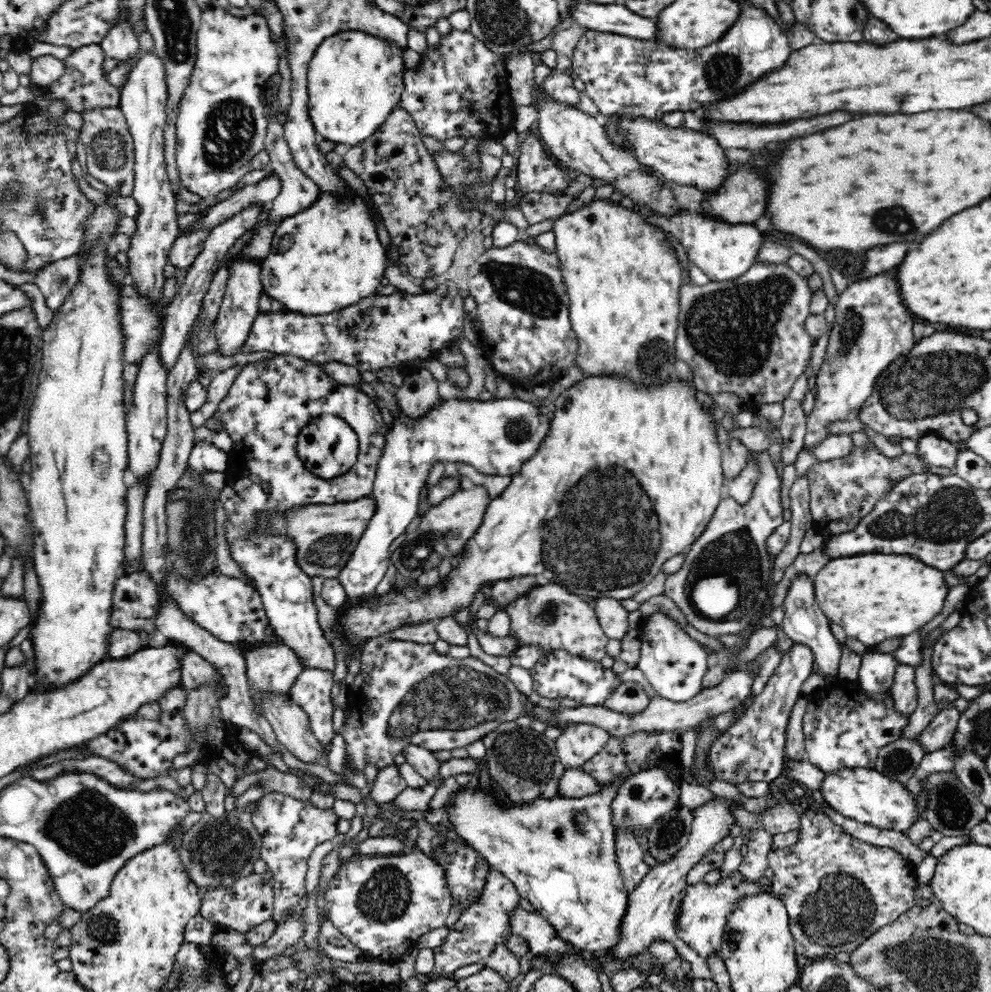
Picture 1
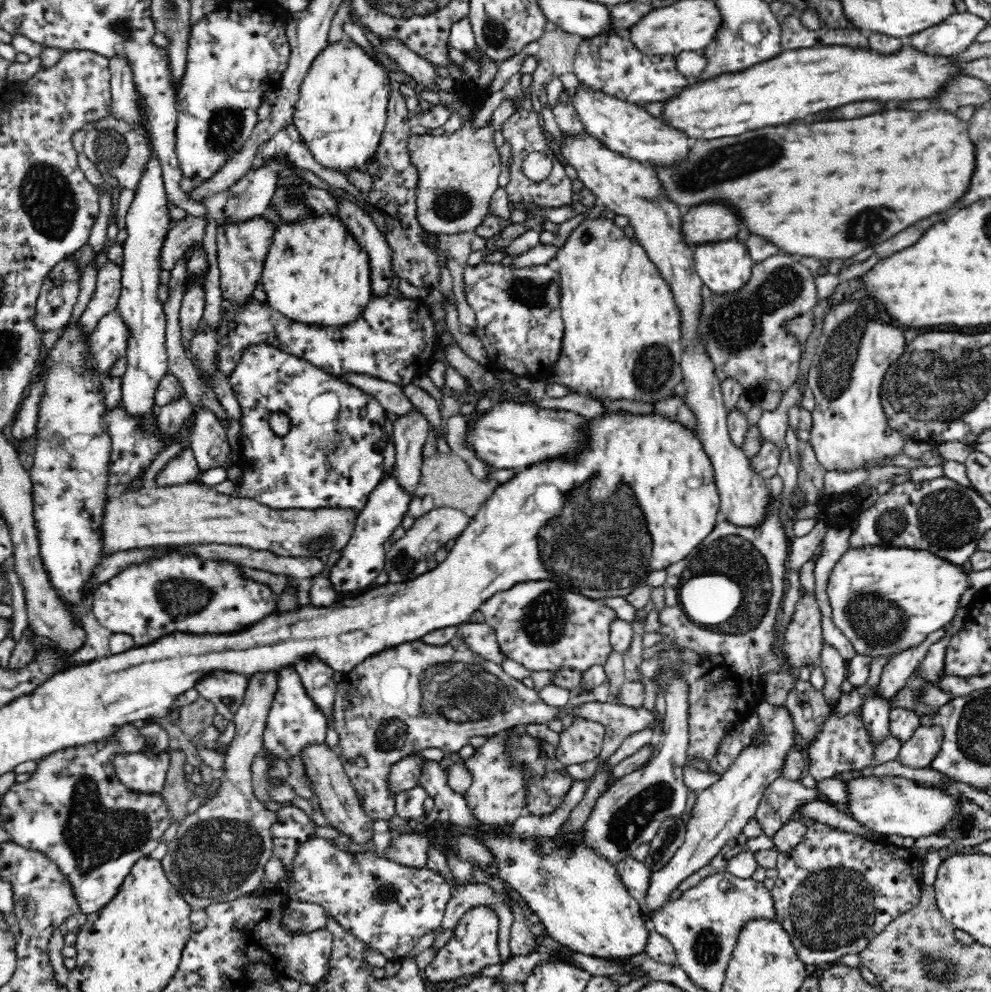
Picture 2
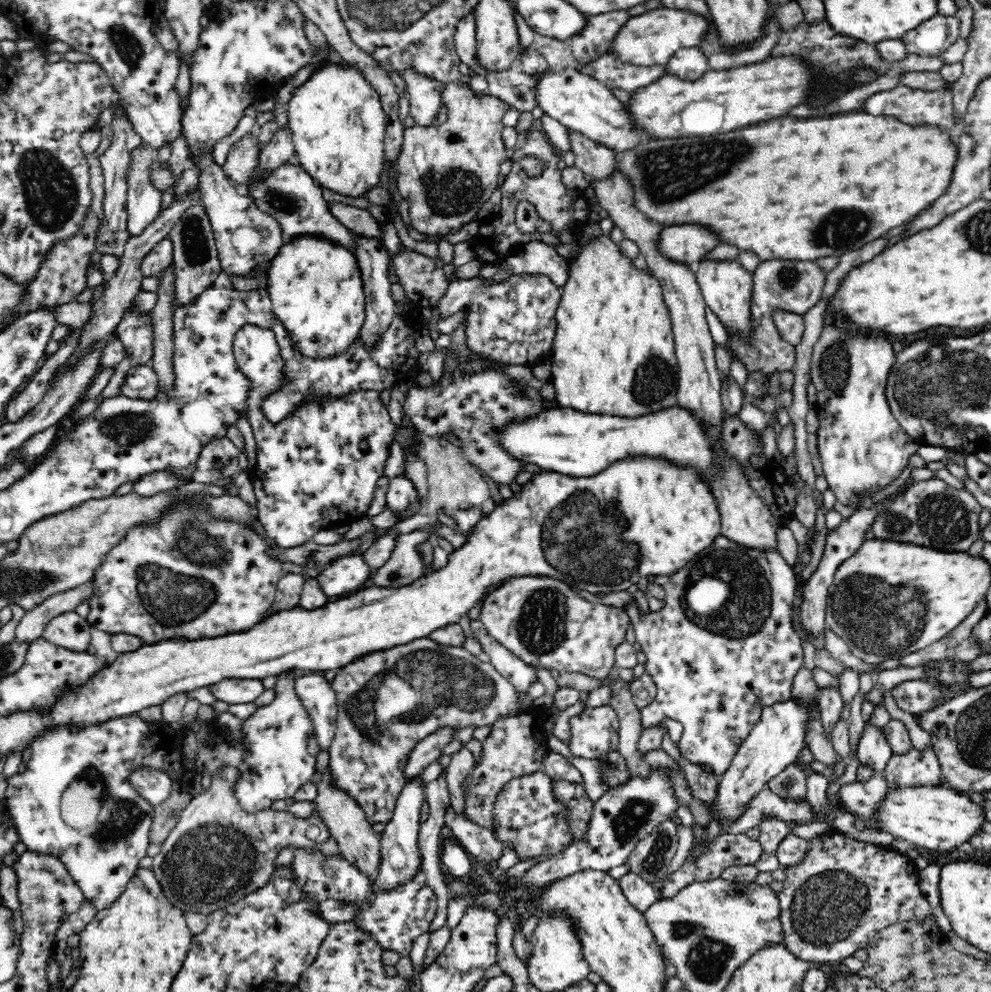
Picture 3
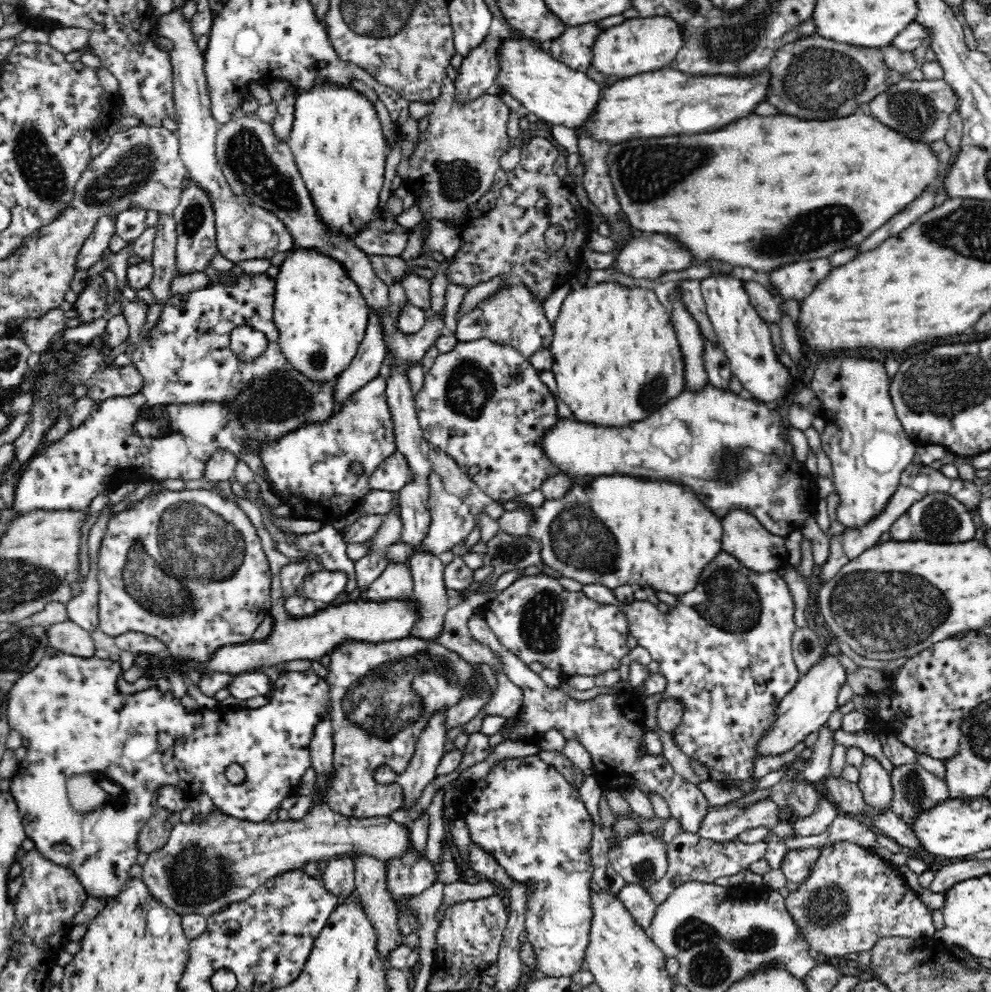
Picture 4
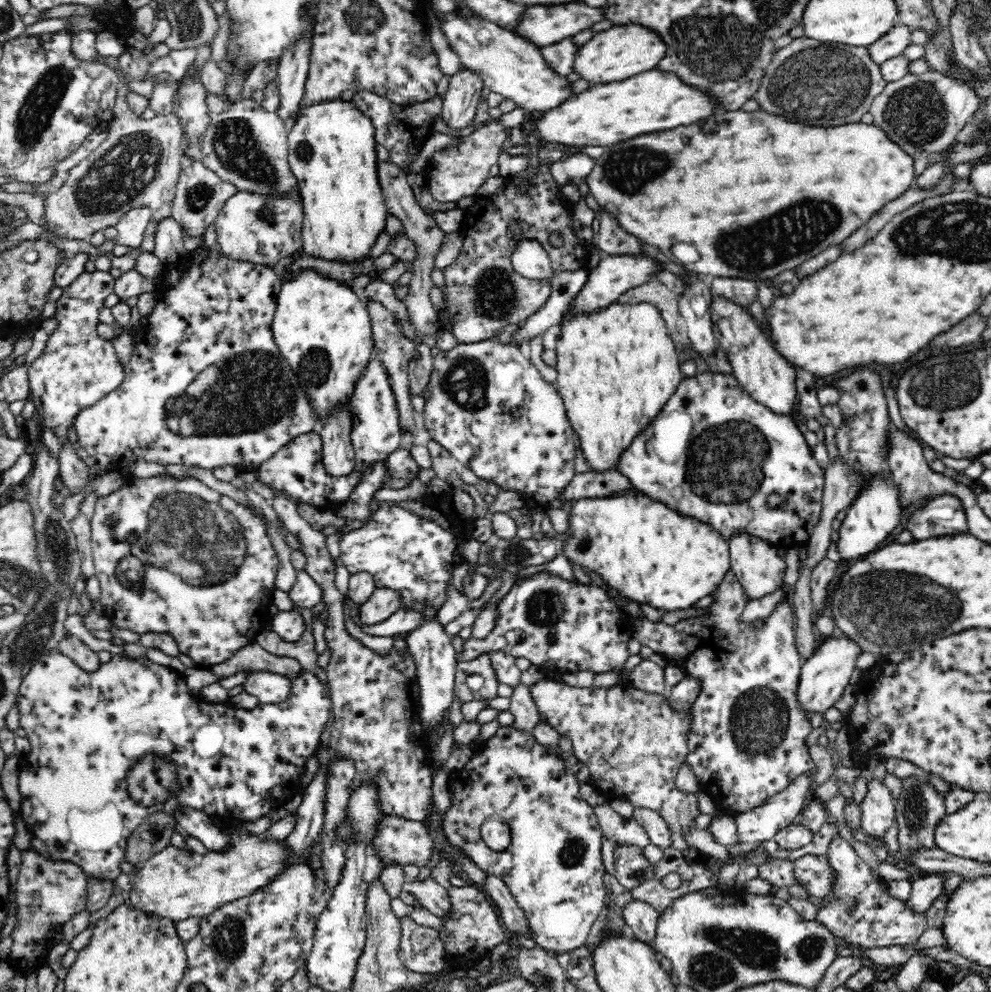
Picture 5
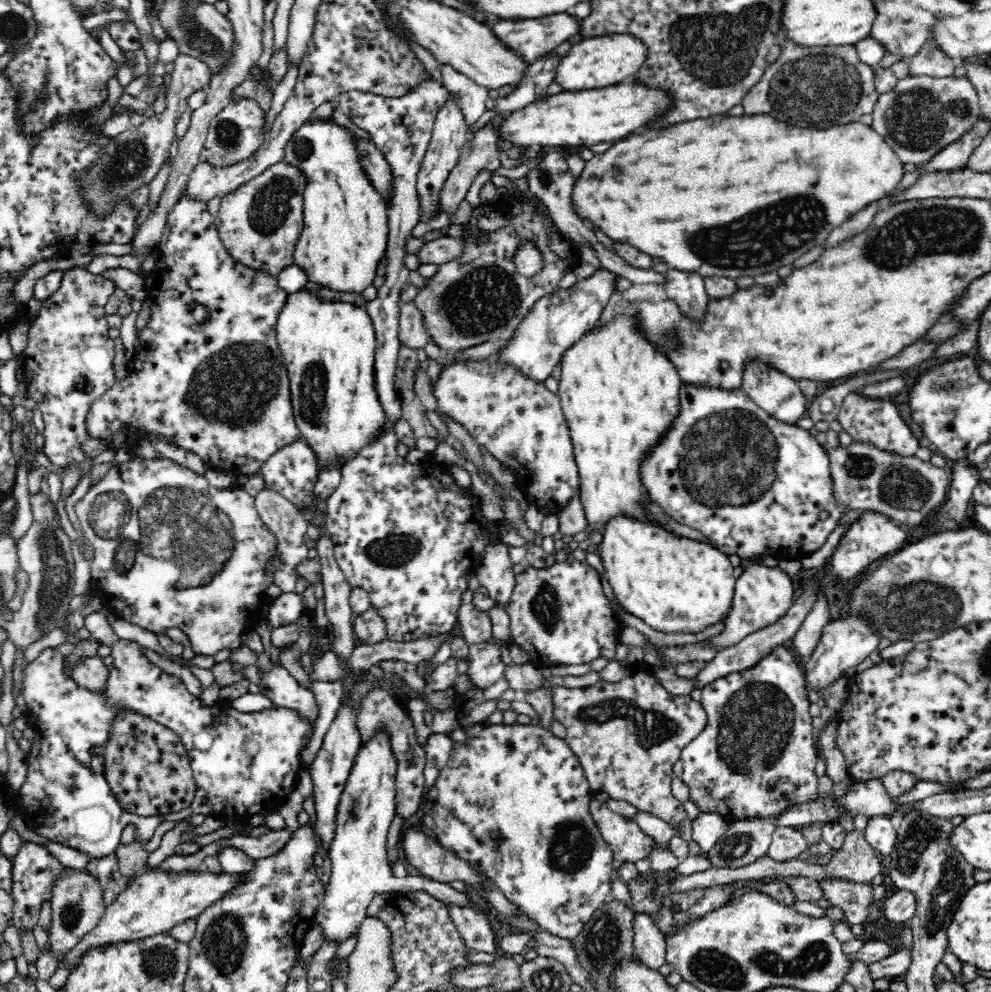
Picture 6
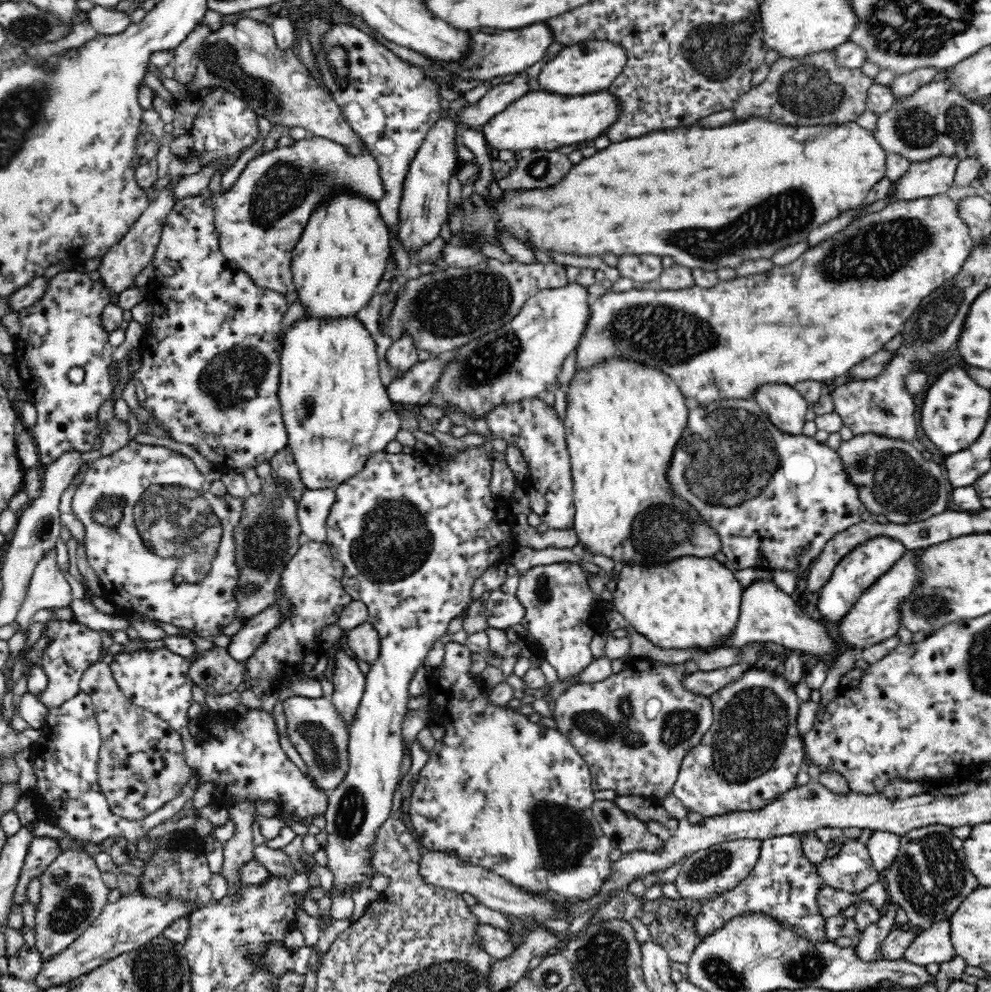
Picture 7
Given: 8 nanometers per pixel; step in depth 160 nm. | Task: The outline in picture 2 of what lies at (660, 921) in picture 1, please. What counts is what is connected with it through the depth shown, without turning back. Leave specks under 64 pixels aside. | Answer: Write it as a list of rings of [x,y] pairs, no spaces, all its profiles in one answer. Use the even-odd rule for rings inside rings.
[[[765,700],[756,706],[758,719],[760,720],[760,729],[755,737],[749,744],[743,747],[738,756],[732,760],[727,770],[721,774],[720,779],[712,784],[706,790],[697,793],[693,808],[691,810],[691,817],[688,820],[687,831],[685,834],[685,841],[682,846],[676,851],[676,854],[664,865],[662,870],[653,872],[651,874],[650,886],[645,900],[642,902],[642,909],[645,916],[650,919],[650,912],[664,906],[666,902],[670,902],[672,898],[668,895],[677,892],[676,886],[686,880],[690,874],[694,874],[696,871],[700,871],[703,866],[706,866],[712,858],[718,853],[722,852],[722,848],[726,846],[726,843],[733,838],[736,838],[738,834],[743,832],[744,825],[755,816],[756,809],[759,802],[764,796],[766,788],[776,782],[781,777],[785,760],[788,753],[794,749],[794,736],[796,734],[796,728],[790,711],[785,706],[773,706],[768,704]]]

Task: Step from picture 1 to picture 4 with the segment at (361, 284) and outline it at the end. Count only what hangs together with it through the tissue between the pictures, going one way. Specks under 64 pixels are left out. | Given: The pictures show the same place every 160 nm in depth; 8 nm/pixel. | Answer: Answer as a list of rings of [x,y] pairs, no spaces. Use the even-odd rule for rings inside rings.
[[[298,249],[280,265],[275,277],[273,321],[278,329],[278,346],[290,365],[314,383],[329,383],[346,370],[366,334],[371,311],[358,285],[346,276],[342,263],[315,249]]]

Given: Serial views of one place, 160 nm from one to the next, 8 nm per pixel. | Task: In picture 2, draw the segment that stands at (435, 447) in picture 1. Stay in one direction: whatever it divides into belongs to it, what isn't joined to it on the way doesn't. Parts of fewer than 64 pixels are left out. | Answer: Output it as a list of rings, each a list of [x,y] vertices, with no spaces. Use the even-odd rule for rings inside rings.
[[[503,402],[496,403],[476,422],[471,431],[467,432],[466,444],[477,452],[477,456],[490,466],[502,468],[525,469],[533,464],[562,458],[573,461],[590,446],[589,420],[586,417],[564,409],[546,409],[535,407],[530,403]],[[393,475],[384,476],[378,483],[367,498],[365,507],[357,516],[355,529],[348,544],[343,548],[337,563],[330,568],[327,574],[336,592],[365,591],[371,588],[371,582],[374,582],[376,576],[383,570],[386,551],[384,544],[390,538],[392,530],[400,526],[410,500],[410,495],[398,485]]]

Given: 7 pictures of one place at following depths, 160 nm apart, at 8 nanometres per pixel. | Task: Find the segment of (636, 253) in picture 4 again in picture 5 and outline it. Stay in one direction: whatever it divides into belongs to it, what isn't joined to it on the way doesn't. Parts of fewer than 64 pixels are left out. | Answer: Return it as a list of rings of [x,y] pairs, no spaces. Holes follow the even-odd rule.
[[[644,253],[639,257],[610,255],[606,259],[600,259],[596,267],[588,270],[588,278],[586,278],[584,286],[580,288],[580,292],[571,303],[569,310],[562,316],[558,325],[561,326],[566,319],[571,319],[576,315],[590,315],[596,314],[600,310],[606,310],[608,306],[615,304],[627,290],[652,279],[652,274],[655,274],[654,268],[656,268],[656,265]]]

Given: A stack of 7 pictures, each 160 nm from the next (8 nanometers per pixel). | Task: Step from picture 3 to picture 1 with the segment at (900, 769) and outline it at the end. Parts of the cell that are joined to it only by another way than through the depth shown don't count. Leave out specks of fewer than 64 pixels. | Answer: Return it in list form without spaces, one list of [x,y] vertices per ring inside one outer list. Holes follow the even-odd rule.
[[[948,708],[938,714],[930,726],[916,736],[916,743],[922,747],[924,754],[944,748],[952,741],[952,736],[957,728],[961,712]]]

